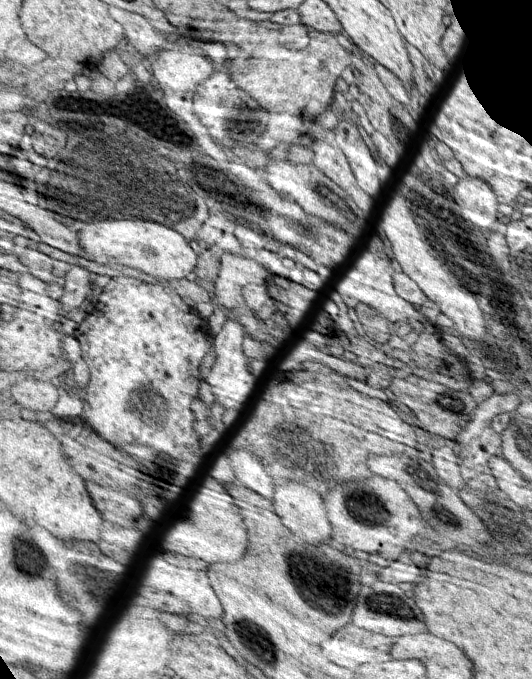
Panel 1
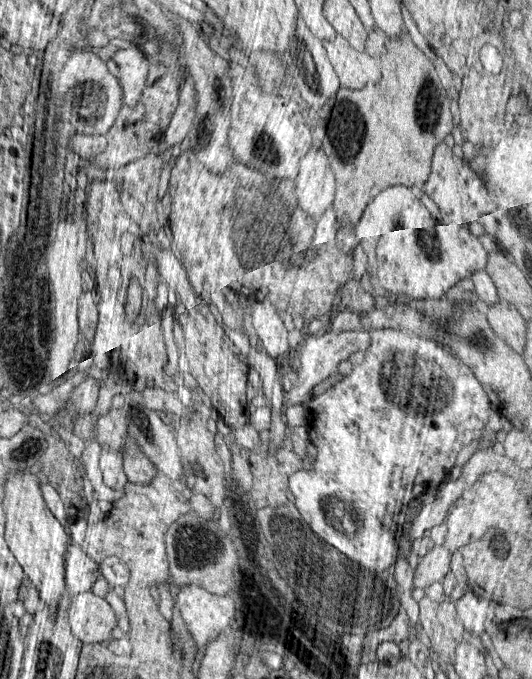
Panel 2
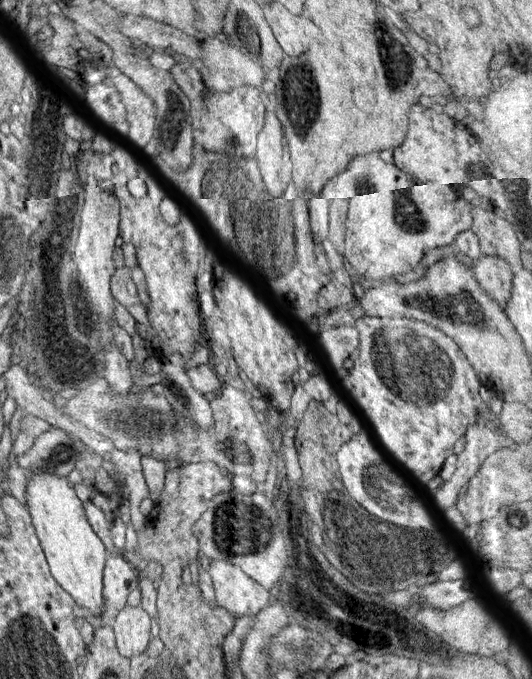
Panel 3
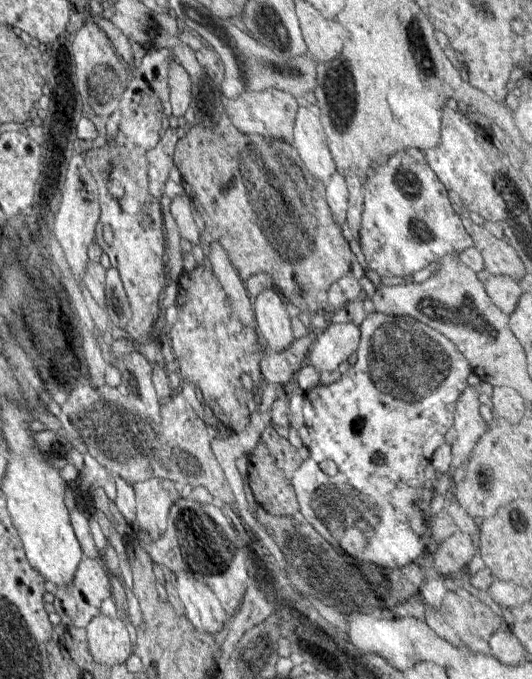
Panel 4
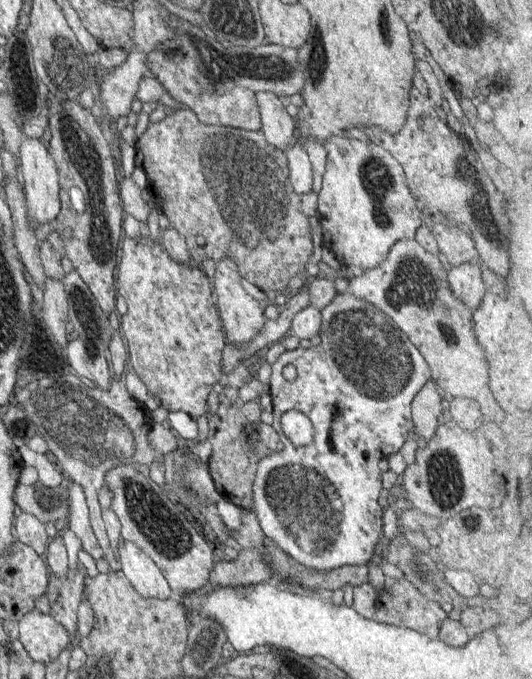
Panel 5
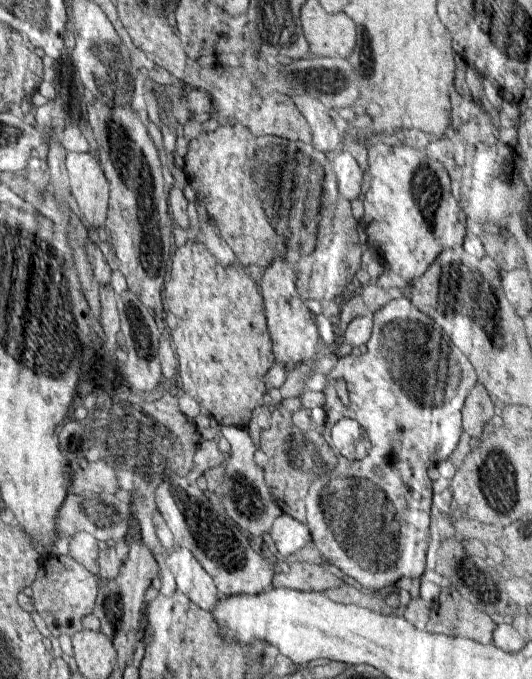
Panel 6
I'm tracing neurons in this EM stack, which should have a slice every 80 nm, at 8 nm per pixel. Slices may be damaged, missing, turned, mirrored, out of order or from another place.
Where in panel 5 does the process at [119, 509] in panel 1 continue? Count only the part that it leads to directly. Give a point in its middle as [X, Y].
[471, 282]

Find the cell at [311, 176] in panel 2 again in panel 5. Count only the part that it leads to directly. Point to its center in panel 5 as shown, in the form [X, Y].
[278, 126]

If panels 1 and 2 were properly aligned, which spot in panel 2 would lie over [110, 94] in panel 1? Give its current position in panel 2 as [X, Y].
[276, 646]

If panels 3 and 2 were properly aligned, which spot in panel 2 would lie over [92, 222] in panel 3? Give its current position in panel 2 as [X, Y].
[68, 239]

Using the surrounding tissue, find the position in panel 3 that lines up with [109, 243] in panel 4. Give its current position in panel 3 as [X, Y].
[136, 245]

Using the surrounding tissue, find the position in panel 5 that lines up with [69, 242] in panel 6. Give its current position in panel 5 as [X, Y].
[23, 228]

